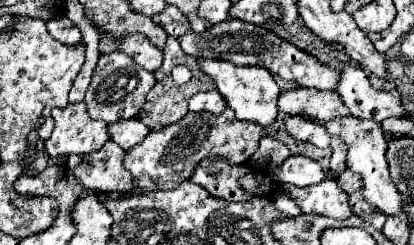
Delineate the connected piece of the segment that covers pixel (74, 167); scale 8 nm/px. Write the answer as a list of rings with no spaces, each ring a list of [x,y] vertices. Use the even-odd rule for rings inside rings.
[[[107,141],[91,155],[69,155],[67,167],[75,179],[95,193],[129,193],[135,187],[133,175],[123,167],[125,151]]]

